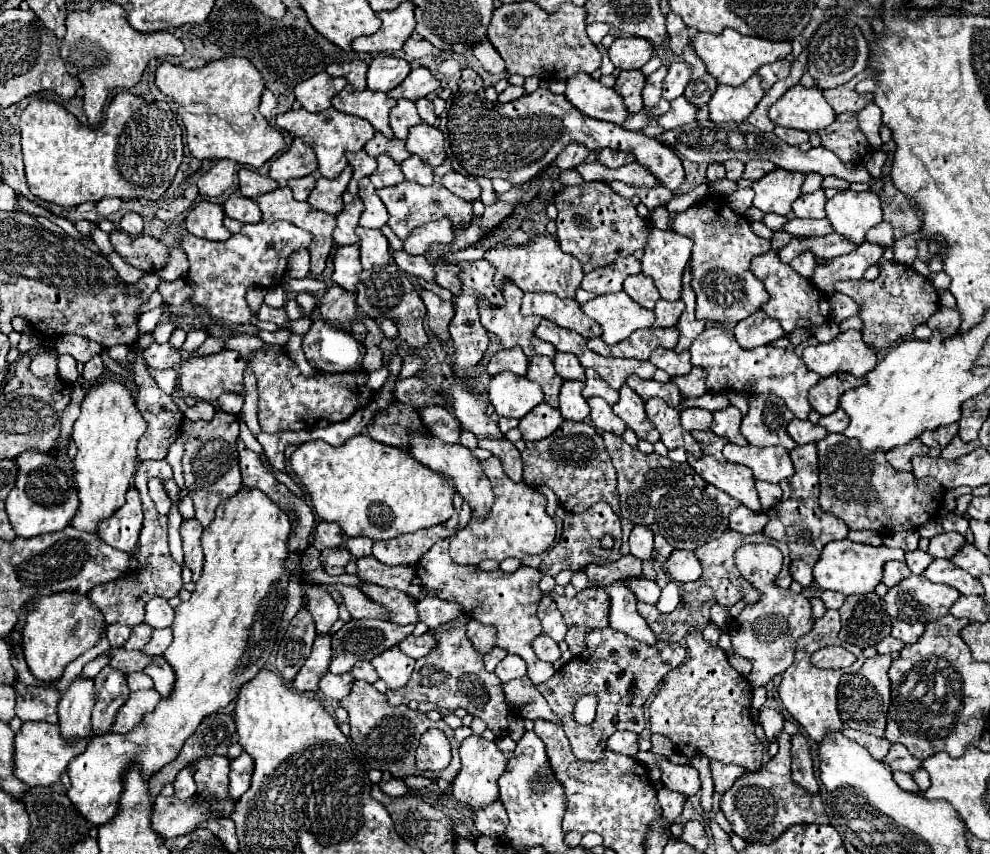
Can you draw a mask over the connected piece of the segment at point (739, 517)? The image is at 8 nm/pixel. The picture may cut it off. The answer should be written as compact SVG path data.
M739 506L737 510L731 512L729 516L729 528L743 532L743 534L755 534L761 532L767 524L767 512L759 512L755 514L753 510L747 510L745 506Z

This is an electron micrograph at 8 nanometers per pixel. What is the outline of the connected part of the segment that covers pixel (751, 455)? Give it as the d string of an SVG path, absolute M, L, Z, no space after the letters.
M729 442L723 448L723 454L729 462L751 468L755 480L765 480L765 482L777 484L785 478L791 478L791 474L795 472L789 452L783 446L757 448L757 446L735 446Z

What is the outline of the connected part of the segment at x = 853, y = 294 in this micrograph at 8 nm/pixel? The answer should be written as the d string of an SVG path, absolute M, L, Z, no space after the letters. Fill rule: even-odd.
M879 278L873 280L873 282L869 282L869 280L855 280L855 282L843 280L843 282L835 284L835 290L841 292L841 294L847 294L849 298L853 298L861 306L861 314L859 316L865 322L865 326L861 330L863 332L863 340L869 346L873 346L877 352L883 352L883 350L887 350L891 346L897 346L899 342L911 338L915 326L927 322L929 316L939 308L939 296L937 296L931 280L929 280L929 286L893 286L893 282L885 282L885 280L879 280Z

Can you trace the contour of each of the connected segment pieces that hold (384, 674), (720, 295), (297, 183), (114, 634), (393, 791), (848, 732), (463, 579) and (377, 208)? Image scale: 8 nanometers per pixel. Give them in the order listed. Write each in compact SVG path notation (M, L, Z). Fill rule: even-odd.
M397 646L381 652L371 660L379 678L387 684L387 688L403 688L411 680L415 660L407 658Z
M707 198L697 206L687 208L685 212L679 212L673 220L673 230L679 234L685 234L689 238L693 238L695 246L693 246L693 256L691 256L691 286L695 288L697 294L697 318L709 320L709 322L717 322L717 324L737 324L739 320L751 316L753 312L757 312L761 308L763 302L767 302L769 294L763 288L763 282L759 282L759 278L755 278L749 270L751 260L763 252L771 250L769 240L763 240L759 236L753 234L751 224L747 218L735 214L729 206L725 198Z
M309 174L309 176L303 176L303 178L297 178L297 180L289 180L287 186L293 190L293 196L295 200L307 200L309 192L315 188L315 176Z
M111 624L111 626L107 626L107 640L109 640L109 644L111 644L113 648L125 646L125 642L127 642L127 638L129 638L129 632L131 632L131 628L127 628L127 626Z
M393 778L389 782L379 782L379 788L385 794L389 794L389 796L403 796L403 794L409 792L409 788L405 786L405 782L403 780L397 780L397 778Z
M845 728L843 734L851 740L855 740L857 744L865 746L869 750L869 754L875 758L875 760L883 760L887 756L887 750L889 750L889 742L885 738L877 738L877 736L869 736L869 734L861 734L857 730L851 730L851 728Z
M439 540L419 562L417 576L421 584L437 590L439 598L451 600L463 606L463 610L479 620L481 624L491 624L497 628L497 646L507 650L509 654L519 654L527 662L527 676L537 686L549 680L555 674L555 668L549 662L543 662L535 656L531 642L541 634L539 618L535 616L537 602L541 600L539 582L543 572L531 566L521 566L517 572L483 572L477 566L459 566L449 556L449 540Z
M363 178L359 182L359 198L365 204L365 210L361 214L359 226L363 228L383 228L387 224L387 208L381 202L381 198L375 192L375 186L371 184L369 178Z

